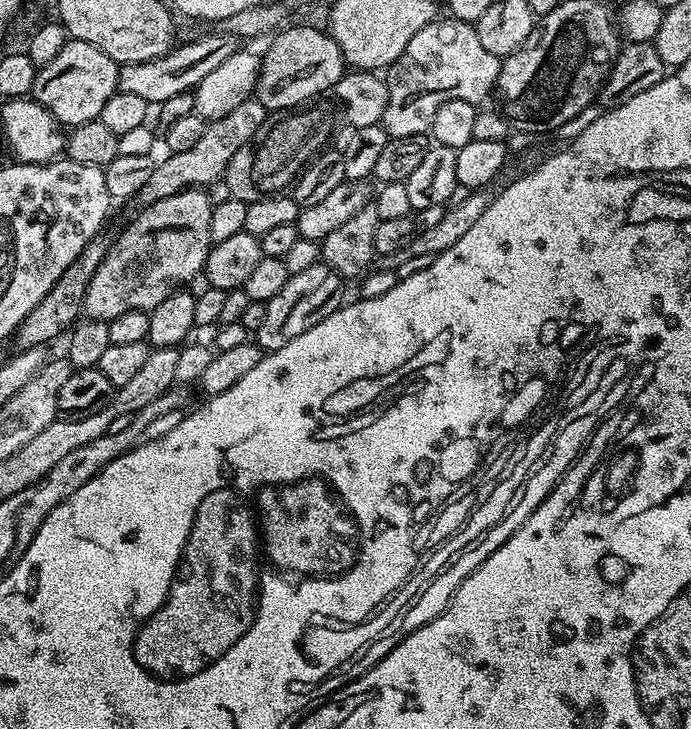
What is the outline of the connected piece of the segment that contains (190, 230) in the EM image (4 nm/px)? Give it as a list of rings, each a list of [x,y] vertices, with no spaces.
[[[189,188],[187,192],[170,194],[162,202],[141,207],[141,212],[132,220],[132,225],[117,240],[111,241],[106,258],[94,270],[94,278],[86,290],[83,315],[90,320],[109,321],[126,314],[126,310],[151,312],[158,302],[163,302],[170,293],[188,286],[195,276],[199,277],[204,270],[208,249],[212,247],[210,238],[210,214],[212,204],[208,201],[207,191]]]

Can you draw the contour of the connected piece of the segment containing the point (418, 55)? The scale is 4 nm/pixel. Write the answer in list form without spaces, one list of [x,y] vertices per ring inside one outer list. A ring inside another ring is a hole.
[[[437,18],[432,20],[414,38],[410,38],[406,50],[392,64],[386,72],[386,95],[384,97],[384,115],[382,127],[389,137],[414,136],[423,137],[432,127],[434,110],[442,106],[442,102],[461,100],[480,106],[488,95],[493,95],[496,83],[500,77],[501,57],[490,54],[490,50],[482,47],[482,41],[478,39],[475,27],[461,20],[451,18]]]

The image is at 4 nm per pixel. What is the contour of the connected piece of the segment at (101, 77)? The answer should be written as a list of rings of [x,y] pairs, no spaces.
[[[69,38],[62,50],[58,50],[58,54],[50,62],[46,62],[46,66],[37,68],[30,96],[46,110],[50,110],[52,117],[62,126],[88,123],[100,119],[102,106],[106,106],[106,101],[117,92],[116,82],[119,73],[120,69],[110,58],[110,54],[102,54],[102,50],[98,50],[98,46],[90,46],[90,42]]]

